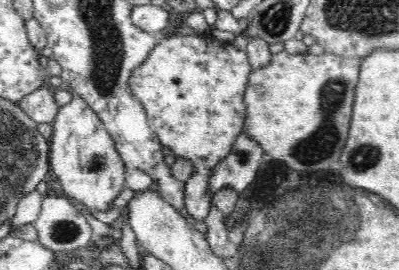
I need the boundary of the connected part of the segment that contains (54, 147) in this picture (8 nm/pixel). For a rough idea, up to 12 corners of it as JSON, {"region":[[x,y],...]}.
{"region":[[73,87],[48,140],[57,189],[100,216],[125,163]]}

